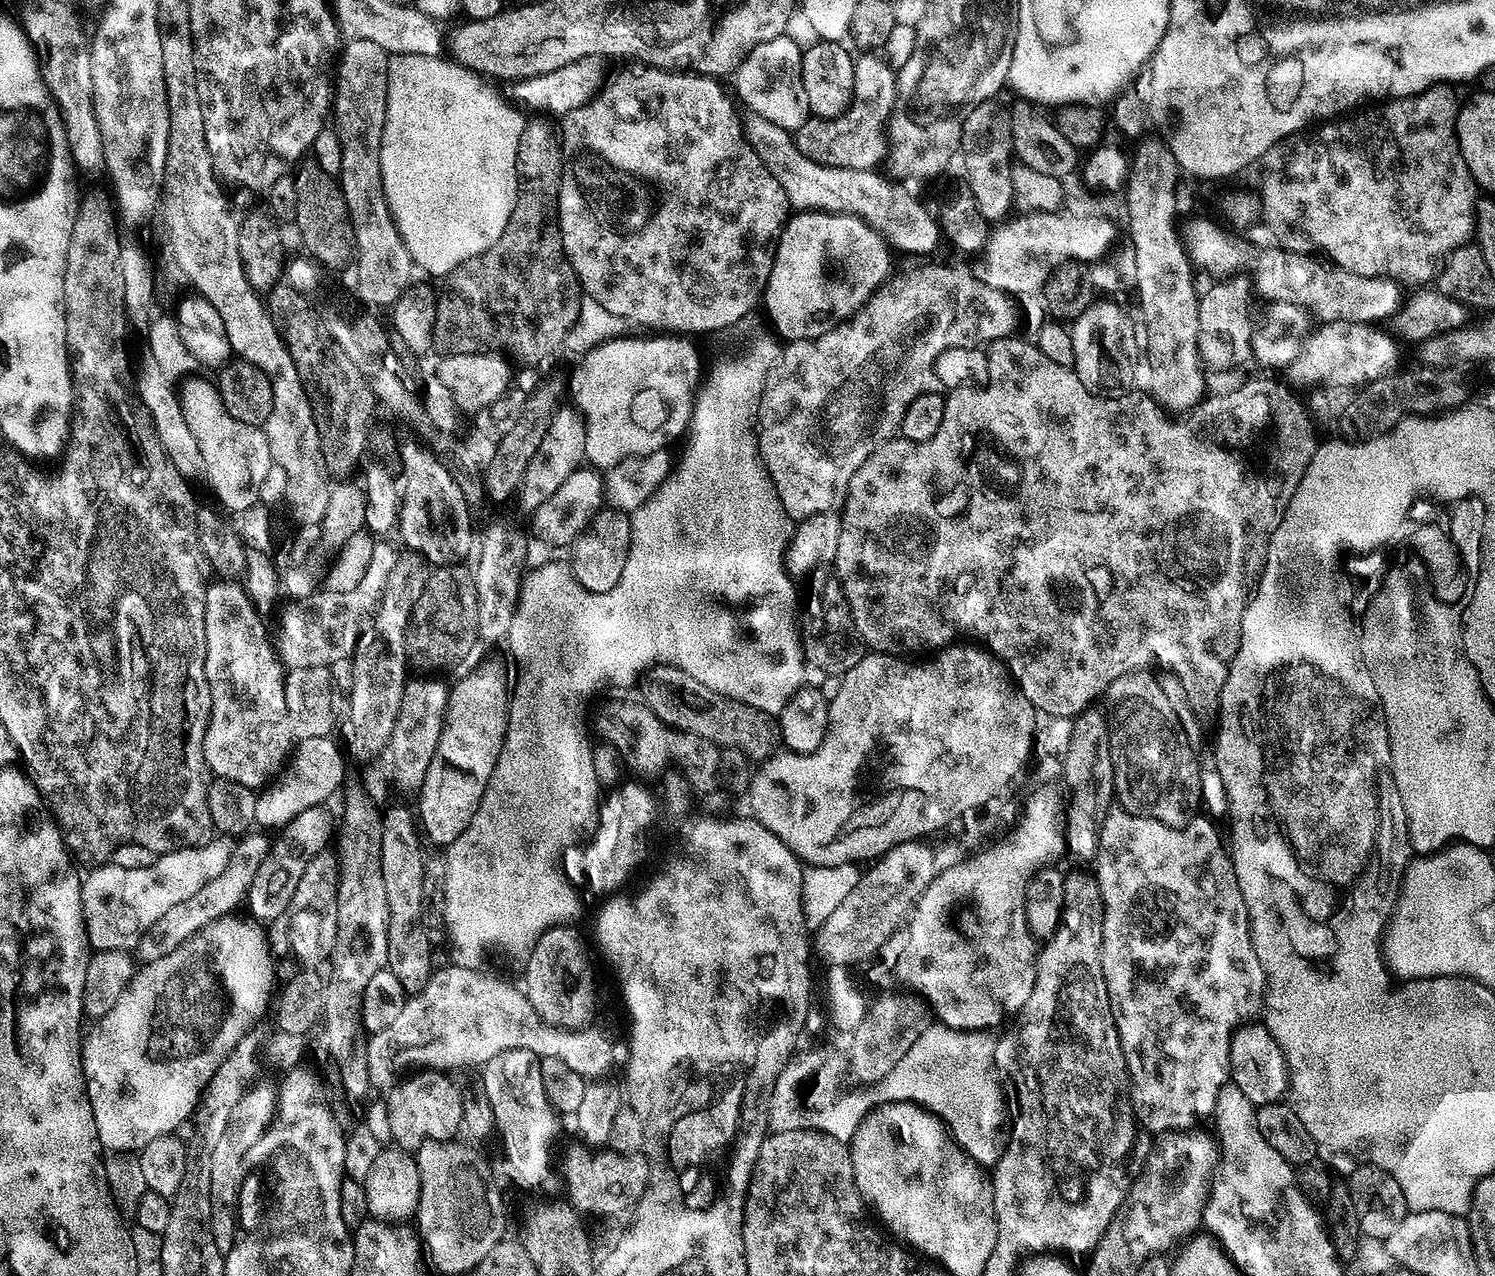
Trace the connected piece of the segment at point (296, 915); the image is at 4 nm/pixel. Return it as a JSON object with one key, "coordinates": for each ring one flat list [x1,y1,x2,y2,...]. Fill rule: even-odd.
{"coordinates":[[321,854,311,860,306,866,306,871,302,874,302,879,298,882,298,887,294,890,294,897,290,900,290,906,287,908,285,915,288,926,286,928,286,936,288,944,296,956,297,960,306,968,316,968,318,964,322,965,329,961,332,955,334,944,337,936,338,926,338,865,337,859,329,854]]}

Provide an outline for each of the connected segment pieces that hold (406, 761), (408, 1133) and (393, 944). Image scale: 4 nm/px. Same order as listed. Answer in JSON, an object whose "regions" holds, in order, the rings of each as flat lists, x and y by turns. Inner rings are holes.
{"regions":[[[420,678,403,685,401,709,398,710,394,722,393,734,386,747,387,754,392,755,391,775,406,791,415,793,424,785,426,770,430,770,430,762,434,758,434,750,438,750,438,738,442,734,444,715,448,709,449,685,443,684,440,678]],[[420,1070,401,1079,387,1093,390,1134,395,1147,412,1154,422,1146,422,1142,451,1140,457,1135,456,1131,461,1131,464,1123,461,1089,448,1076,451,1075,440,1070]],[[406,808,383,809,381,840,382,872,389,902,389,960,387,967,395,972,406,990,426,986,434,971,432,940,424,925,424,852,420,849,421,833,417,817]]]}

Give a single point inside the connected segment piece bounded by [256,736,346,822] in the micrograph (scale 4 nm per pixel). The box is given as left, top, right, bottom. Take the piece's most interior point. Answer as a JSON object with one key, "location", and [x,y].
{"location":[315,771]}

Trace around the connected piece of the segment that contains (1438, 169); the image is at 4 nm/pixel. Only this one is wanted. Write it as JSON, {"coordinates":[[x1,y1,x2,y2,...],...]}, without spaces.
{"coordinates":[[1437,86,1420,92,1417,96,1401,96,1389,99,1387,102,1377,103,1375,106,1365,107,1365,112,1357,111,1357,116,1336,118,1331,122,1321,123,1319,126,1309,127,1302,132,1295,132,1292,136,1280,140,1270,146,1264,155,1260,172,1260,188,1258,195,1262,209,1262,220,1270,231,1276,235,1275,243,1279,247,1292,252,1305,254,1322,254,1340,268,1350,270,1354,274,1363,276,1384,276,1387,280,1395,280,1401,286,1428,286,1437,279,1442,265,1456,248,1469,243,1476,231,1476,208,1478,205,1478,185,1470,174,1466,162,1460,153,1460,142,1456,137,1456,120,1458,113,1458,99,1451,92,1451,87]]}

